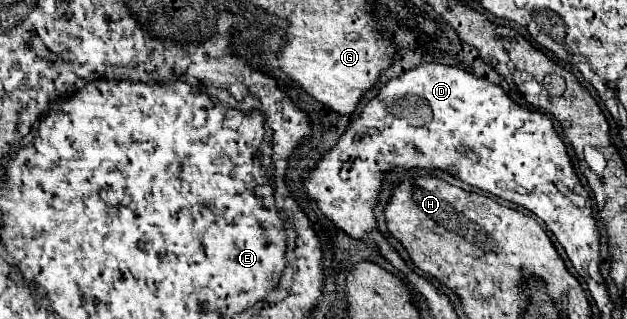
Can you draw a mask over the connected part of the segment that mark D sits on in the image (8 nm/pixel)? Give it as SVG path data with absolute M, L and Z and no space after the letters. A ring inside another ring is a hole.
M434 62L404 70L378 90L336 146L306 172L302 184L320 212L342 232L356 240L374 242L394 268L408 268L378 232L372 210L382 174L394 166L404 170L440 168L470 186L528 208L544 220L564 246L576 272L586 280L592 298L608 298L598 270L600 234L592 218L590 196L582 188L566 146L546 114L518 106L500 86L484 78ZM344 162L346 178L340 176ZM560 190L568 190L568 196ZM588 272L592 272L592 278Z

